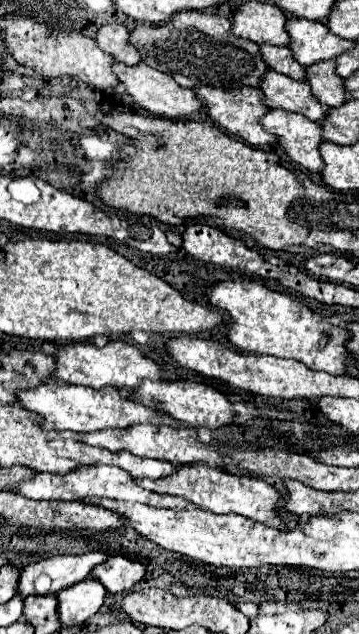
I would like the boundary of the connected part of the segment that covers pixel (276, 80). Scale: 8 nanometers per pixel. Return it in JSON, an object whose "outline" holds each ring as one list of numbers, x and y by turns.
{"outline":[[274,70,264,74,264,84,260,84,260,90,264,92,264,104,268,108,282,108,288,112,304,114,314,122,320,122,328,110,312,96,306,82,292,80]]}

